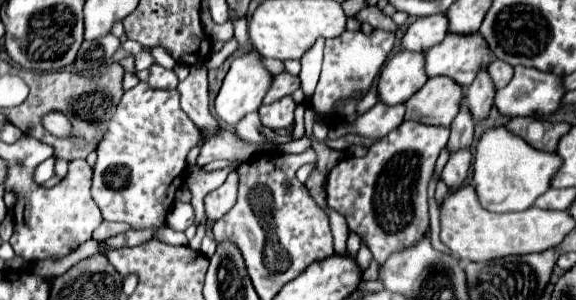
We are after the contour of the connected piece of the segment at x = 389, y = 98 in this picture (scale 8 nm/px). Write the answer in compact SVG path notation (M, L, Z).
M401 51L393 55L381 69L377 79L377 97L385 105L405 103L427 81L423 53Z

